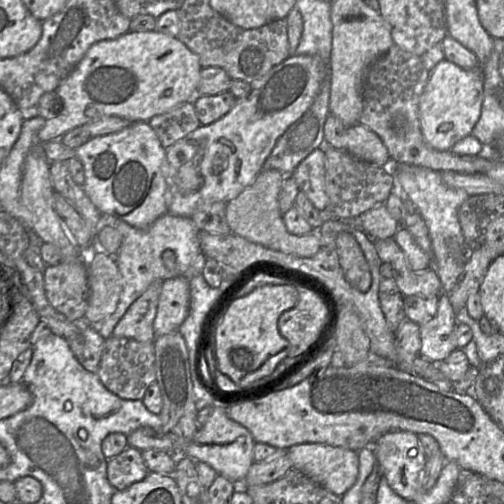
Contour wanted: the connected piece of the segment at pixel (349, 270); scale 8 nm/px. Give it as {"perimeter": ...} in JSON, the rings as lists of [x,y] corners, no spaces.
{"perimeter":[[[340,232],[336,237],[336,251],[347,282],[360,292],[366,292],[371,285],[368,262],[355,237]]]}

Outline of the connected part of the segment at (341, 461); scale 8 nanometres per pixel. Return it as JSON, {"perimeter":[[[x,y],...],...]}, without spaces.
{"perimeter":[[[301,443],[291,446],[286,452],[291,460],[292,469],[301,471],[340,497],[349,490],[357,480],[359,473],[358,453],[351,449],[321,443]]]}

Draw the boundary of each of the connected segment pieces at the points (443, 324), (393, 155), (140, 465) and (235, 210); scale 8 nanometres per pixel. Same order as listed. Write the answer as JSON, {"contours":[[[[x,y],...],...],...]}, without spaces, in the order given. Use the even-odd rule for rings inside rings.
{"contours":[[[[441,293],[436,315],[420,325],[419,355],[432,362],[440,362],[458,349],[455,337],[457,324],[456,312],[450,303],[449,296],[447,293]]],[[[393,44],[367,69],[363,96],[363,111],[359,123],[375,132],[388,149],[392,163],[421,166],[438,172],[486,173],[492,165],[487,154],[456,155],[451,150],[439,151],[428,145],[420,124],[419,102],[429,78],[421,57]]],[[[128,446],[107,461],[107,479],[115,491],[124,490],[143,480],[148,473],[141,451],[135,447]]],[[[275,169],[262,170],[236,198],[226,203],[226,219],[231,232],[267,248],[301,258],[314,256],[320,250],[320,239],[314,230],[306,235],[291,234],[279,208],[279,194],[286,175]]]]}

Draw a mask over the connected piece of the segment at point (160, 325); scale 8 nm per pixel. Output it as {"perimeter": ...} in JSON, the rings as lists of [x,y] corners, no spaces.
{"perimeter":[[[178,276],[163,281],[153,323],[155,338],[178,330],[188,315],[189,279]]]}

